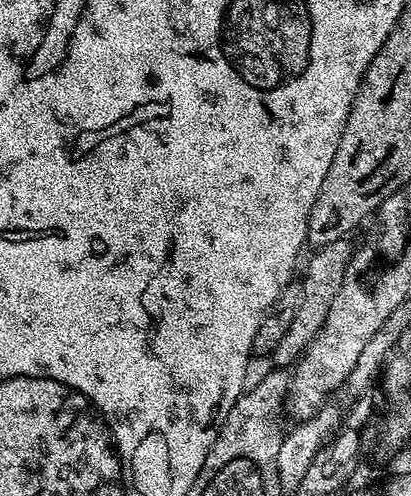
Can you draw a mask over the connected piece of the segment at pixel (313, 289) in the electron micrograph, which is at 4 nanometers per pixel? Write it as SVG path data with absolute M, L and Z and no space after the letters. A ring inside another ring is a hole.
M337 240L329 243L319 249L315 249L311 255L299 288L301 297L298 300L296 314L293 315L292 323L288 326L288 331L281 338L280 343L274 351L273 357L291 358L296 360L305 352L306 348L311 344L312 338L319 333L320 327L324 324L324 319L328 316L329 307L336 298L337 291L343 285L344 274L347 272L347 266L350 264L352 255L352 247L350 242L345 240Z

